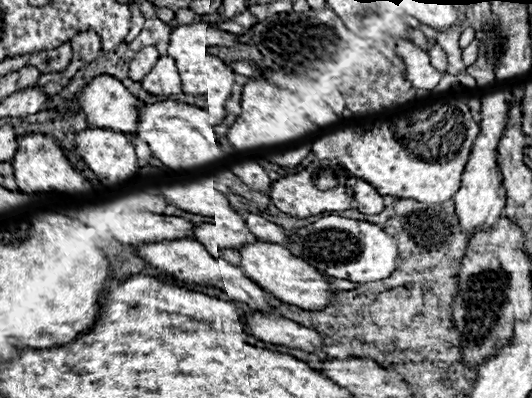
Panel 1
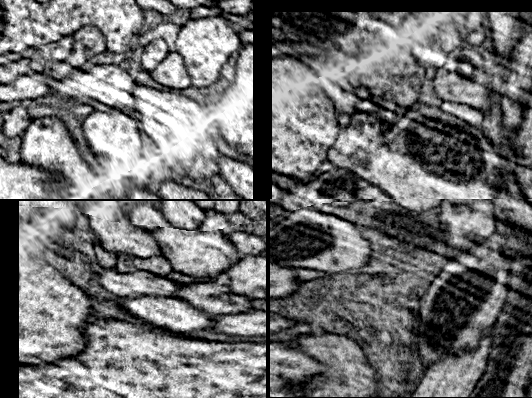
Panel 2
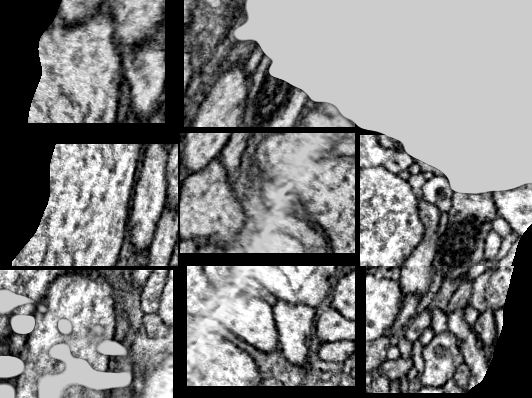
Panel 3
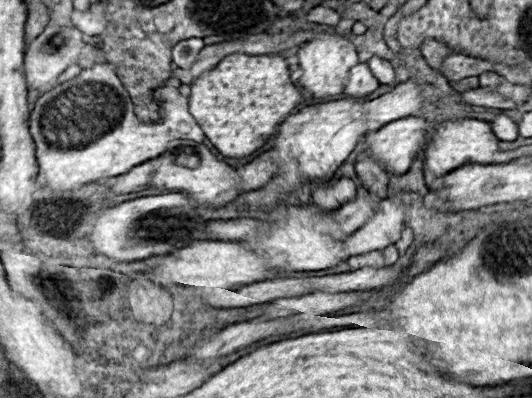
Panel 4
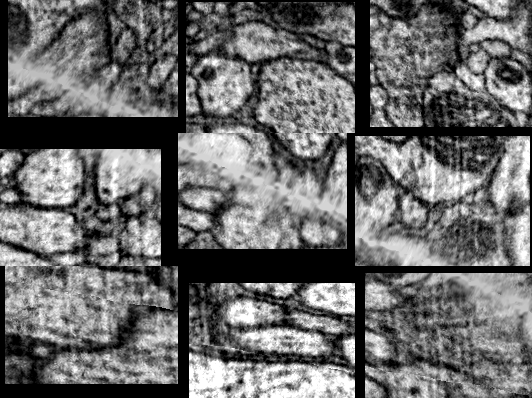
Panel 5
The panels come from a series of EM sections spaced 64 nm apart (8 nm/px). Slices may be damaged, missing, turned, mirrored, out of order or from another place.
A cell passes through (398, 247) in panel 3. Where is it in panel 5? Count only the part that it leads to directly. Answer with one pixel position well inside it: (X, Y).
(313, 108)

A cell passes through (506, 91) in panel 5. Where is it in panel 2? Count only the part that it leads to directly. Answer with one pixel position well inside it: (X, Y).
(460, 79)

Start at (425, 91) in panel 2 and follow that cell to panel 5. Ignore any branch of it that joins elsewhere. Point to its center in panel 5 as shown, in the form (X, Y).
(476, 62)

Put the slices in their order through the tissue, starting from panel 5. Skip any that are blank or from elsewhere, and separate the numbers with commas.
5, 3, 4, 1, 2

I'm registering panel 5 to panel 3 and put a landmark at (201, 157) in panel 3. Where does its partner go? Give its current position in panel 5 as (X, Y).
(303, 288)

